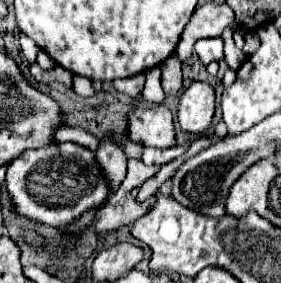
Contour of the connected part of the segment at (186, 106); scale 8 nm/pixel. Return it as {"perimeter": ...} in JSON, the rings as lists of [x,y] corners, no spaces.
{"perimeter":[[[192,82],[180,96],[178,122],[188,134],[202,134],[212,124],[214,88],[206,82]]]}

